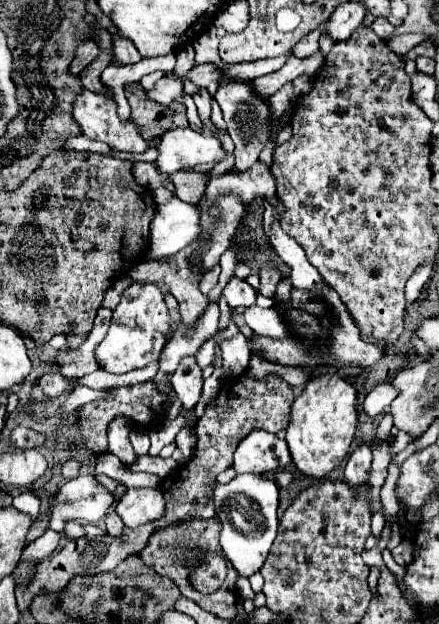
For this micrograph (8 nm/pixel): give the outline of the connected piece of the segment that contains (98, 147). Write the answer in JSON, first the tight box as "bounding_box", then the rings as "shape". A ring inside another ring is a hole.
{"bounding_box":[65,135,111,153],"shape":[[[83,135],[79,137],[71,137],[67,143],[65,143],[65,149],[67,151],[95,151],[95,153],[109,153],[111,147],[105,147],[105,143],[97,143],[93,139],[85,139]]]}

